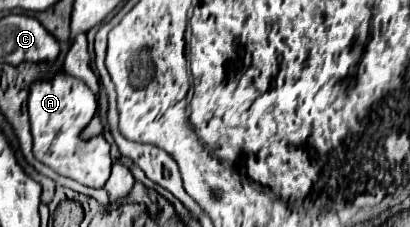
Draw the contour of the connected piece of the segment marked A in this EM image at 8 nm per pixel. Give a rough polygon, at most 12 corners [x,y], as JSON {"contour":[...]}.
{"contour":[[58,72],[30,88],[34,156],[100,188],[110,174],[104,136],[82,140],[92,90]]}

